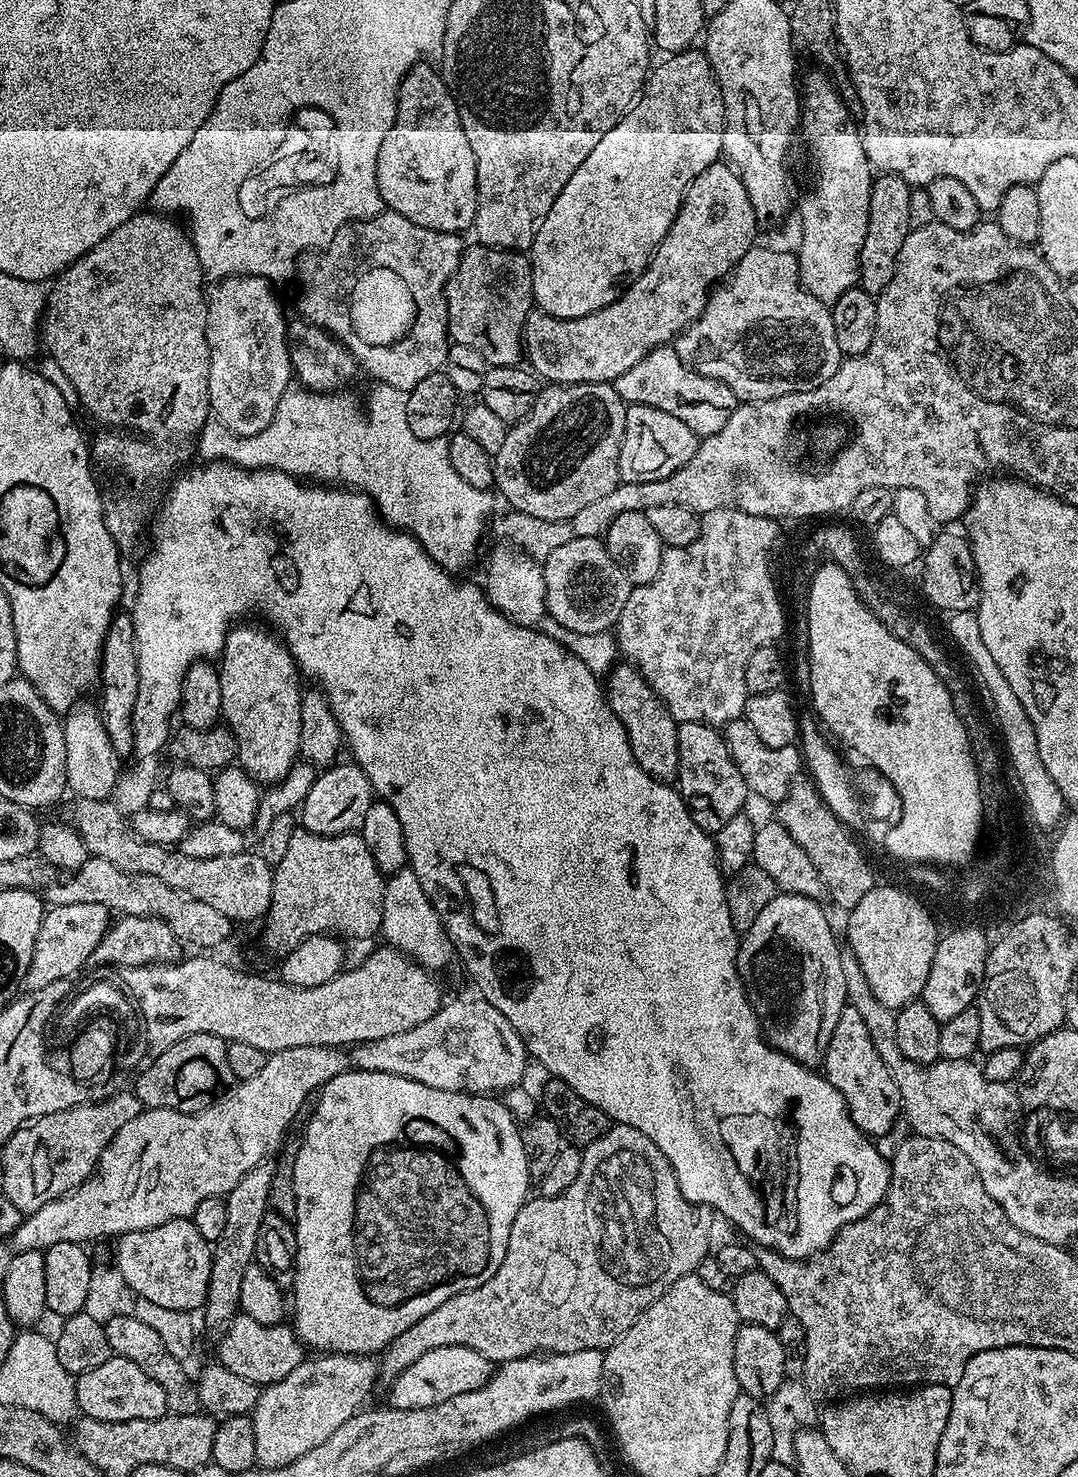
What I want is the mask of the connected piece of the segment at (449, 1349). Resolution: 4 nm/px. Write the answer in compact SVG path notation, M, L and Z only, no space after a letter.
M438 1346L438 1350L422 1354L414 1366L406 1366L406 1370L391 1381L387 1403L398 1410L426 1410L446 1402L446 1398L478 1390L492 1377L493 1371L493 1361L478 1354L478 1350L466 1346Z

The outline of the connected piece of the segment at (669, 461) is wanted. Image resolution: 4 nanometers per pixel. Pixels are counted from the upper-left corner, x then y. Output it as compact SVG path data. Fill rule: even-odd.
M630 404L626 410L626 430L620 447L620 478L623 482L658 482L694 458L698 437L682 418L666 414L654 406Z

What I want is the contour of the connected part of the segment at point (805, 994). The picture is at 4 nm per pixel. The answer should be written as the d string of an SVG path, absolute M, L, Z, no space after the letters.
M780 892L769 904L762 906L762 914L754 918L754 926L742 933L736 959L740 981L756 1021L760 1023L764 1039L771 1048L777 1048L782 1054L813 1070L824 1064L834 1026L848 1004L846 978L842 974L840 957L842 948L836 945L836 936L832 933L832 924L824 913L824 906L819 900Z

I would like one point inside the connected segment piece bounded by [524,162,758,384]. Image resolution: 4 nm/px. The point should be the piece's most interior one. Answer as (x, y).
(713, 230)

